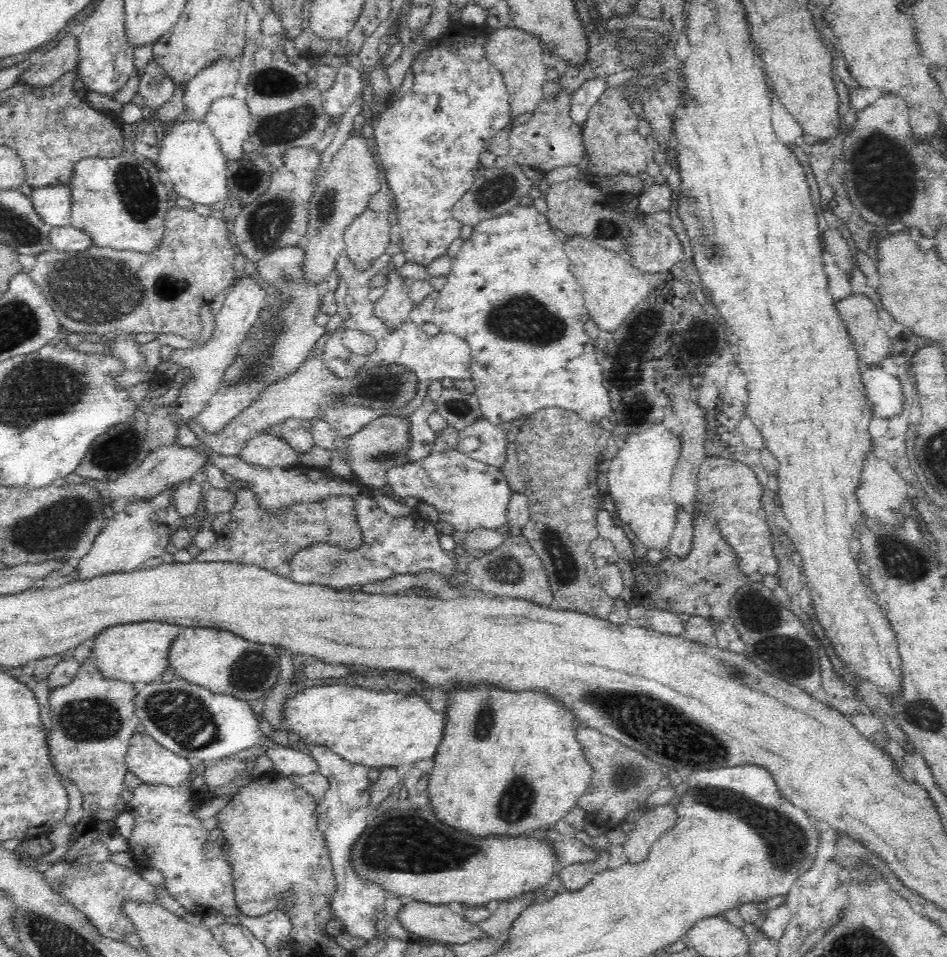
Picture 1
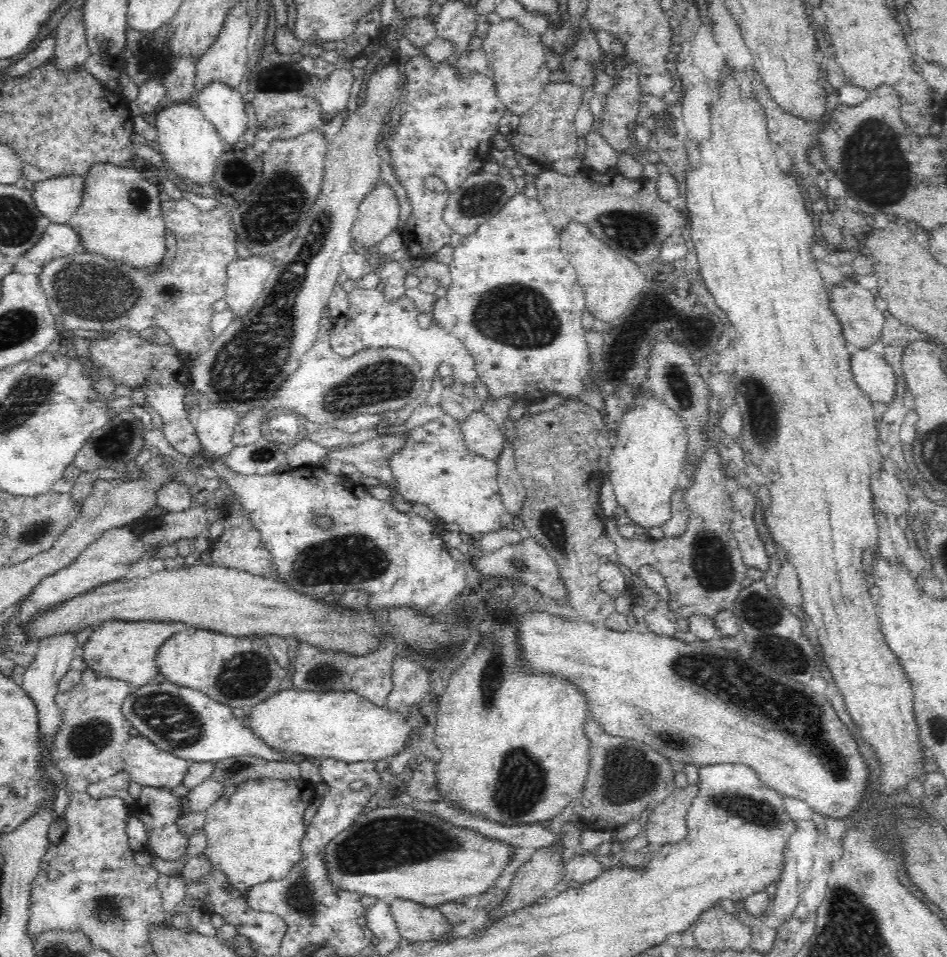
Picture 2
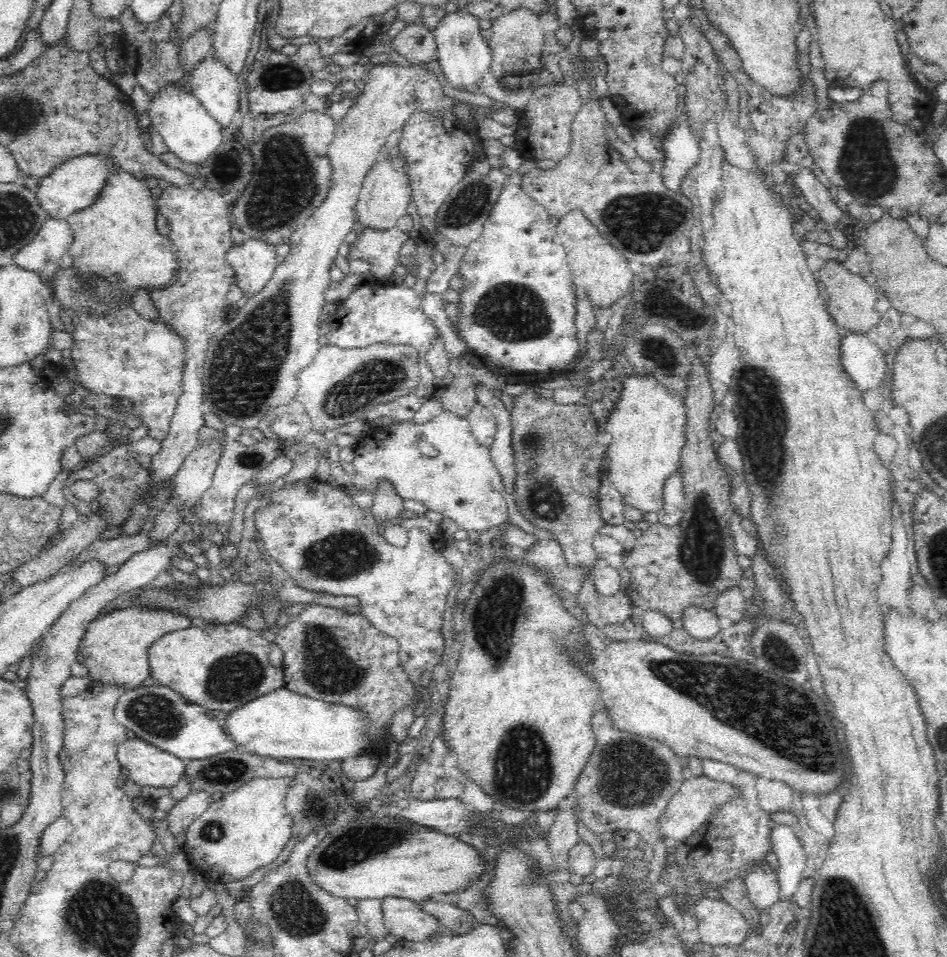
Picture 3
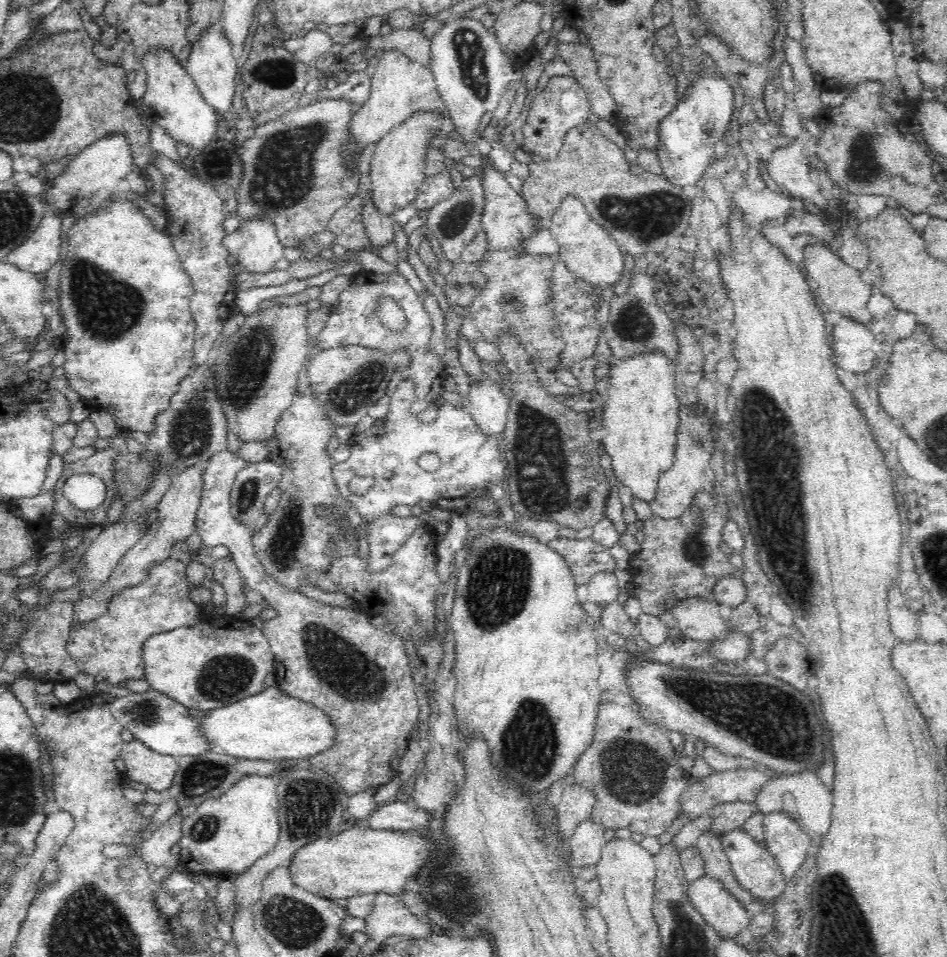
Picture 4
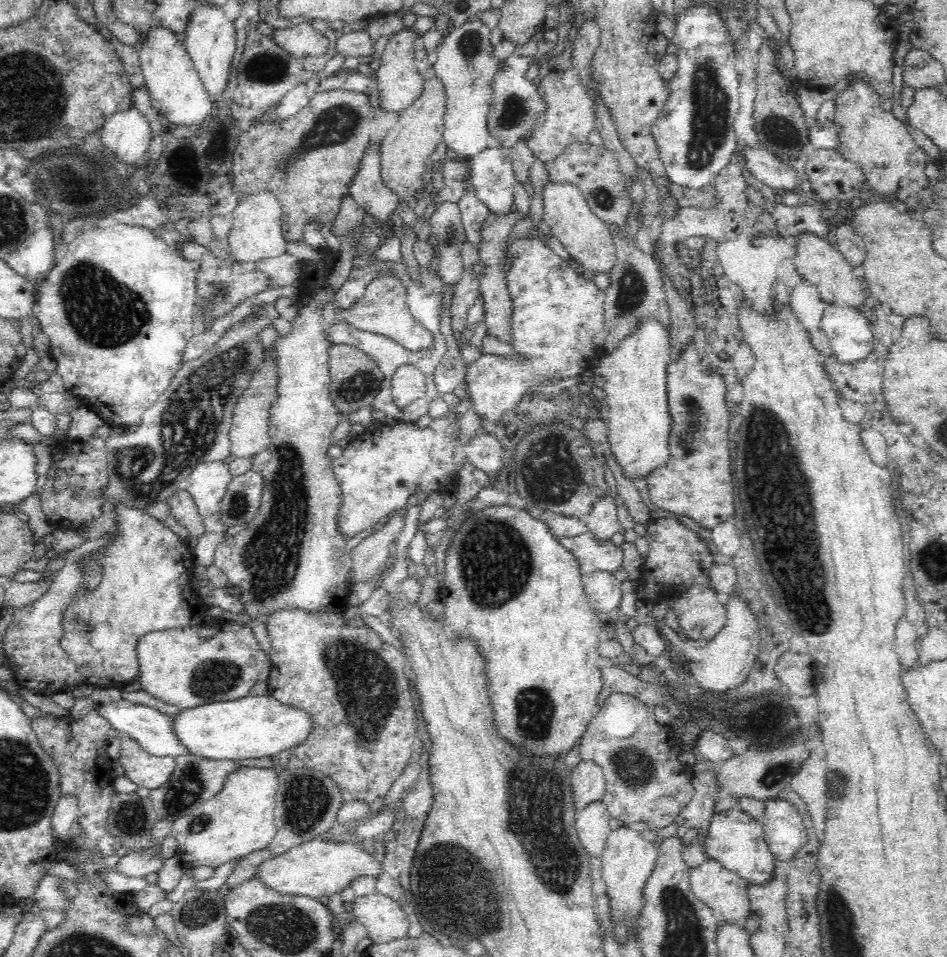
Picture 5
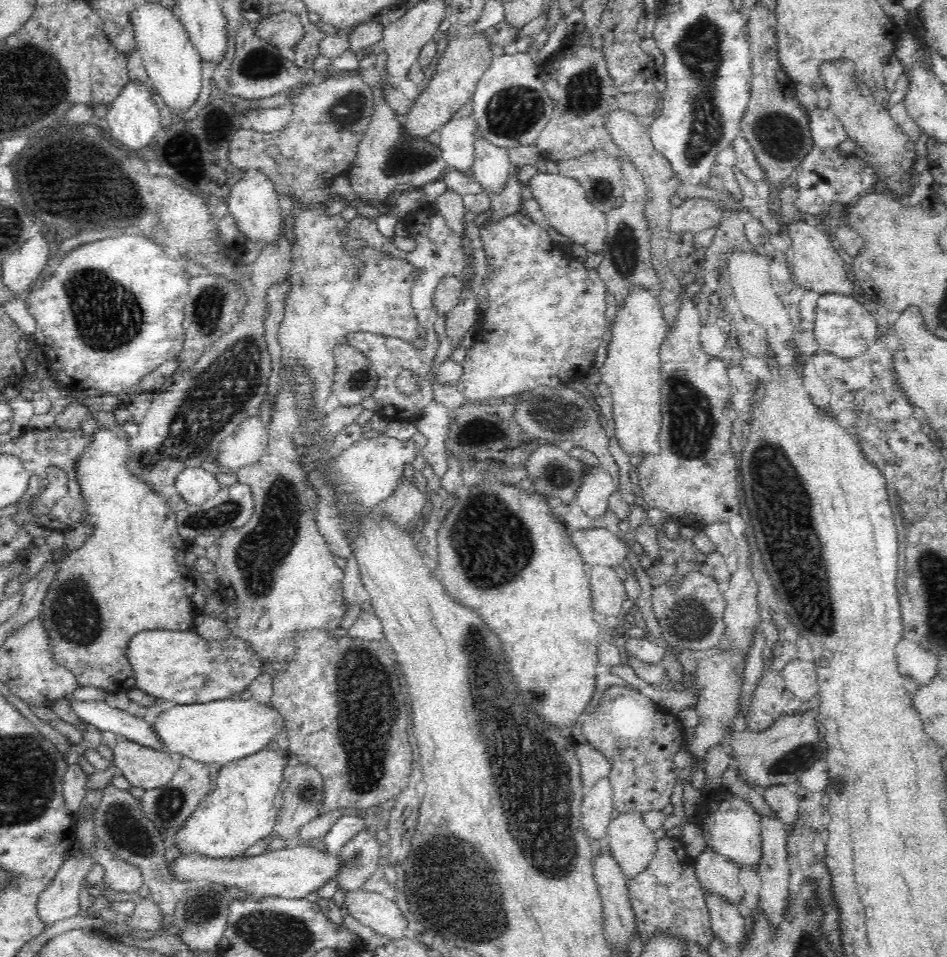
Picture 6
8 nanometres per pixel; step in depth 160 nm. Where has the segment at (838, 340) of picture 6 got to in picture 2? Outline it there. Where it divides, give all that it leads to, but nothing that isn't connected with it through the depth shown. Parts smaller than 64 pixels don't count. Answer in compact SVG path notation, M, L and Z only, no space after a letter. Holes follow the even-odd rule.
M866 348L852 354L851 370L858 386L874 404L890 405L896 398L896 374L883 356Z

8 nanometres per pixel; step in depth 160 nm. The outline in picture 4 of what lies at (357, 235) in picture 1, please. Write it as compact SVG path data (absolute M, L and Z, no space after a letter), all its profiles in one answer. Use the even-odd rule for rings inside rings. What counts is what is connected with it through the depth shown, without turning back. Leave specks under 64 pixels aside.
M416 112L372 148L373 155L369 162L372 180L369 202L380 214L396 214L416 198L418 188L425 177L425 146L430 142L432 134L440 130L441 125L439 114Z

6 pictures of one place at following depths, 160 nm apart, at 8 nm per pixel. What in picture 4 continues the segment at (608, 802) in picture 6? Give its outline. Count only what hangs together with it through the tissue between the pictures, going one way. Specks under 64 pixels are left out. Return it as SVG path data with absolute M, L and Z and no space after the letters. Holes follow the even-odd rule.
M589 818L578 824L578 828L569 839L571 864L576 869L594 866L601 859L602 848L607 844L604 832L603 828L592 824Z

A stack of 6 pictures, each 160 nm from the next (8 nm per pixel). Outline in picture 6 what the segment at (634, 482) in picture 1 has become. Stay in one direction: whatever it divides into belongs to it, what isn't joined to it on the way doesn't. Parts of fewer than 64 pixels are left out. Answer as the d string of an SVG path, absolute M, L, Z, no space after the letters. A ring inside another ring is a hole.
M634 288L625 308L616 312L612 340L600 368L601 382L610 387L615 422L615 438L622 452L630 456L656 456L662 453L662 362L661 347L669 331L659 300L643 288Z

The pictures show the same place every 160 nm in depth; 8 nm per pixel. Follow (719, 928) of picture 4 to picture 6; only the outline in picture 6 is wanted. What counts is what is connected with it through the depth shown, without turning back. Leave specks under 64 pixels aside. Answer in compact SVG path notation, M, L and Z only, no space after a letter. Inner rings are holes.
M706 848L694 861L695 877L707 894L719 896L732 906L738 906L745 895L739 880L740 868L725 856Z

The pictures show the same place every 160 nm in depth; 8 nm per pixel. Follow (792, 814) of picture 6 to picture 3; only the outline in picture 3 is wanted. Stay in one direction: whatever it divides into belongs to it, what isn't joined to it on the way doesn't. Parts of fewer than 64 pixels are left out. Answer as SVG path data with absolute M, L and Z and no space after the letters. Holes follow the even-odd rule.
M781 823L775 825L771 840L773 851L779 860L779 868L776 870L779 897L780 900L790 900L802 882L806 862L804 848L791 827Z

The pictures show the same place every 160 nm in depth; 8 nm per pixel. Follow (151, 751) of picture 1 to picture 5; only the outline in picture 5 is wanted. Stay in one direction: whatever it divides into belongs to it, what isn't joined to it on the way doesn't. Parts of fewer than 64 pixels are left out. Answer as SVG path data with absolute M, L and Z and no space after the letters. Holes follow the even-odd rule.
M124 736L119 762L130 781L151 791L161 788L168 782L175 769L173 756L152 756L138 741Z

